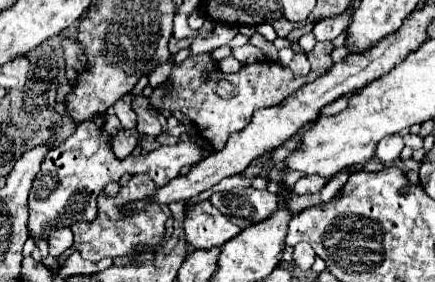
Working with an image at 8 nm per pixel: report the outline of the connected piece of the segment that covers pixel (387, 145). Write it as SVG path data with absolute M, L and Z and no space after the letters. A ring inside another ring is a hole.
M387 135L383 137L379 143L377 143L377 159L385 165L391 165L399 159L401 155L401 149L403 149L403 139L401 135Z

